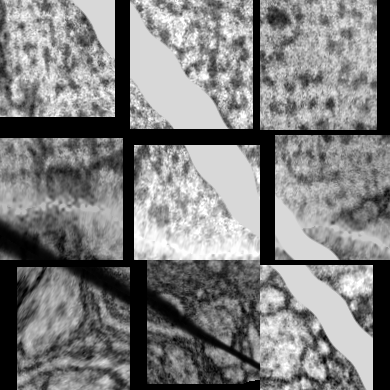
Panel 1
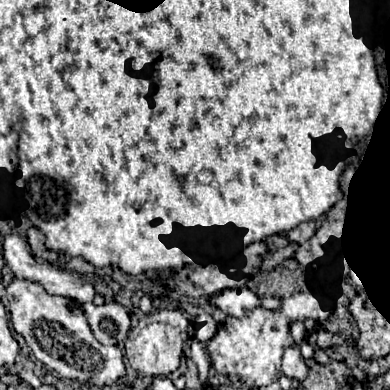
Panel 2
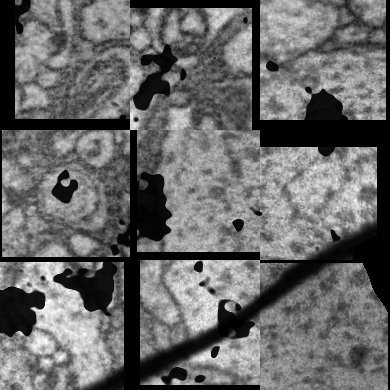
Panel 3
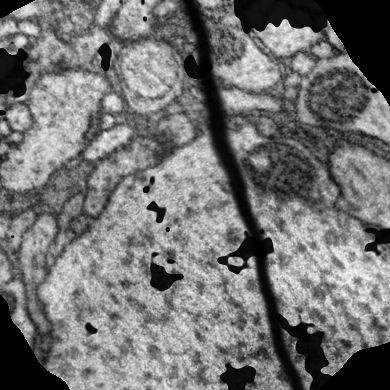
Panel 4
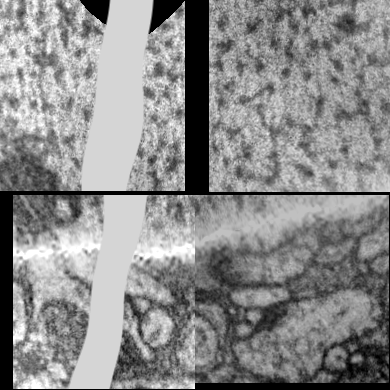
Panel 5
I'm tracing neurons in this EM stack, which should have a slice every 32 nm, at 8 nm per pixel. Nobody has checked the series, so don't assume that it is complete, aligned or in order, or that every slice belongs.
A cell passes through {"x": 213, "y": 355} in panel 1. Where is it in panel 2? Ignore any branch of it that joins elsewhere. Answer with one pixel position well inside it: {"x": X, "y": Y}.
{"x": 162, "y": 389}

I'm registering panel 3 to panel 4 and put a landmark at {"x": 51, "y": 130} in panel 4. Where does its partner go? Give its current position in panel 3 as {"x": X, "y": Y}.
{"x": 67, "y": 321}

